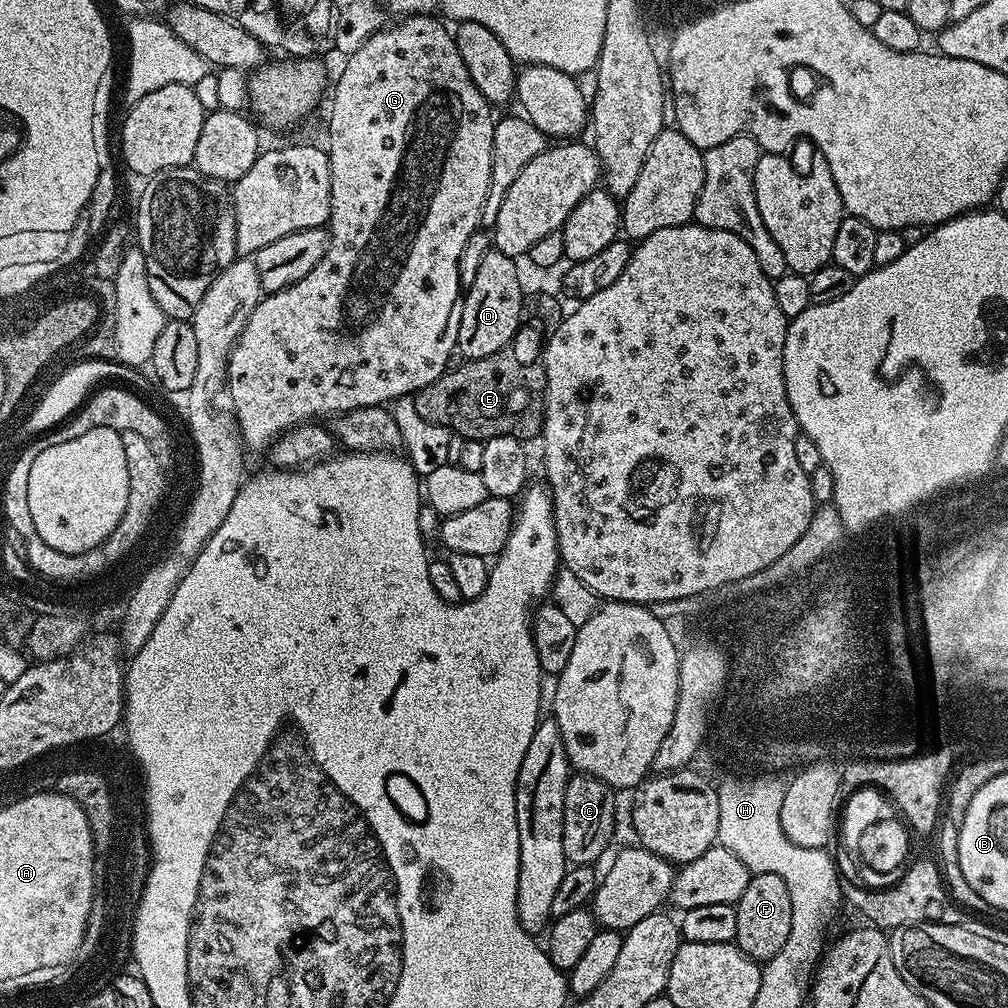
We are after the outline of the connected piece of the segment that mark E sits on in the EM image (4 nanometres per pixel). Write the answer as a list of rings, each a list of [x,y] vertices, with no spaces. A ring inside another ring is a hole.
[[[512,350],[495,352],[486,358],[464,360],[460,365],[449,367],[430,386],[415,393],[418,414],[425,420],[438,423],[465,440],[482,440],[513,436],[522,442],[528,442],[531,436],[539,437],[544,430],[544,377],[543,363],[527,364],[519,360]]]

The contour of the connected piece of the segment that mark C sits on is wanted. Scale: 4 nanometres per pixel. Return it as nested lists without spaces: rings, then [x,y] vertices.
[[[576,774],[569,779],[562,822],[562,846],[569,865],[595,865],[595,860],[607,850],[612,840],[612,827],[616,824],[616,800],[612,796],[615,796],[613,789],[593,776]]]

